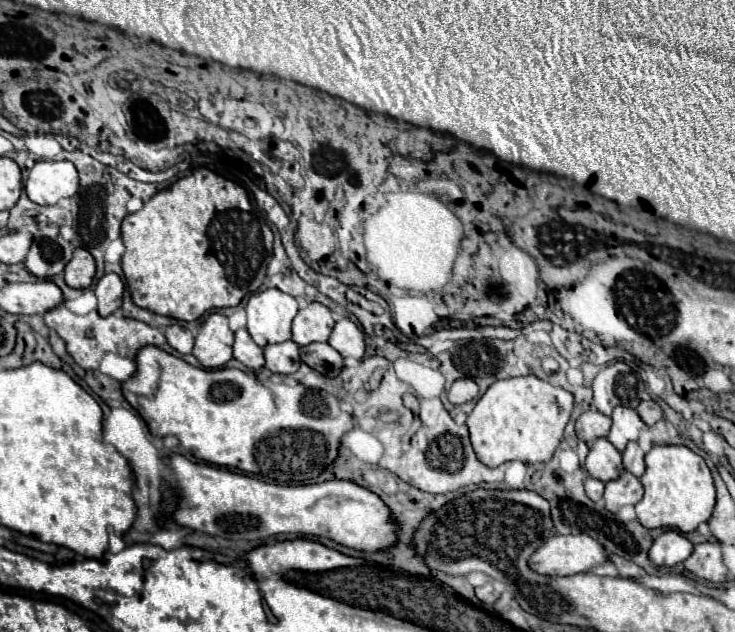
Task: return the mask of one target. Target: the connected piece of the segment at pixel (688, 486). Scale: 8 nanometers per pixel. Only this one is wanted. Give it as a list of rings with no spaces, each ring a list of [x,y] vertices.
[[[652,446],[646,454],[646,472],[640,478],[644,486],[644,498],[636,504],[638,520],[644,528],[678,528],[692,532],[700,522],[708,522],[716,504],[716,490],[712,472],[704,458],[686,446]]]

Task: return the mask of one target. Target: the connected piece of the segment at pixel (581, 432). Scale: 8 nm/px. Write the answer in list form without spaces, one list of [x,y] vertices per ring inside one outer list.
[[[590,406],[578,420],[576,420],[576,434],[580,440],[584,440],[588,446],[594,444],[596,438],[602,438],[602,436],[608,436],[610,432],[610,424],[612,420],[598,412],[594,406]]]

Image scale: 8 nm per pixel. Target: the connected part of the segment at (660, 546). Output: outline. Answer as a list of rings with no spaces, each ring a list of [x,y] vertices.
[[[666,530],[664,534],[660,534],[652,548],[650,548],[650,560],[656,566],[676,566],[680,562],[684,562],[694,550],[694,544],[676,530]]]

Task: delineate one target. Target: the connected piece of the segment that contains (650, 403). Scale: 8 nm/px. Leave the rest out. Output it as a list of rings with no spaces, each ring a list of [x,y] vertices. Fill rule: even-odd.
[[[642,400],[636,408],[636,412],[640,414],[640,418],[648,424],[648,426],[654,426],[658,420],[662,420],[662,410],[660,406],[654,402],[654,400]]]

